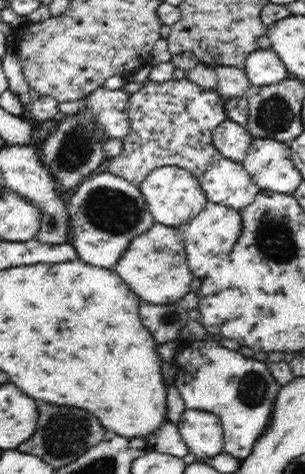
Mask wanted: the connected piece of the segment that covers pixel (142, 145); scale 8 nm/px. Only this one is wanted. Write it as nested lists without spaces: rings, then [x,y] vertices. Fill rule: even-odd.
[[[185,76],[173,77],[166,82],[148,82],[128,98],[128,134],[124,134],[121,152],[107,163],[108,172],[139,185],[151,170],[161,166],[177,166],[189,170],[199,177],[208,167],[218,162],[223,156],[212,142],[212,132],[226,119],[225,99],[214,88],[204,89]]]

